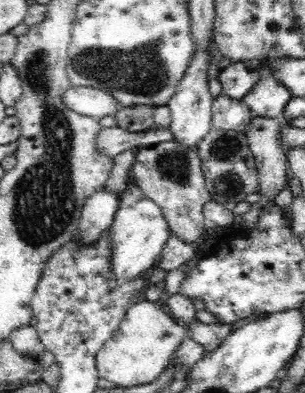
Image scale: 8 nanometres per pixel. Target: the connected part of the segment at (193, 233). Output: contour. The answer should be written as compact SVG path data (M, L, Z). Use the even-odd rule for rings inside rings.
M168 140L151 147L137 148L130 177L143 194L161 207L172 234L183 242L199 242L206 226L203 204L212 198L205 185L198 147L185 147Z

